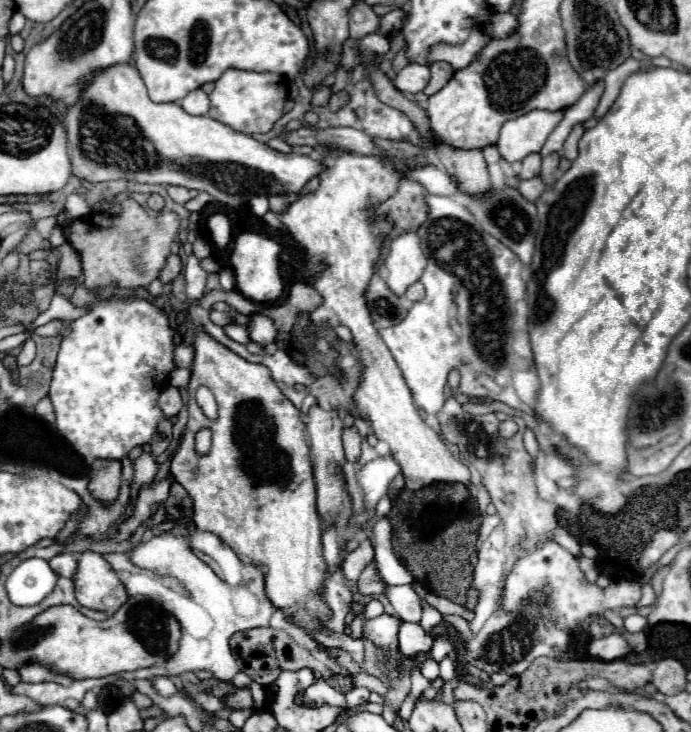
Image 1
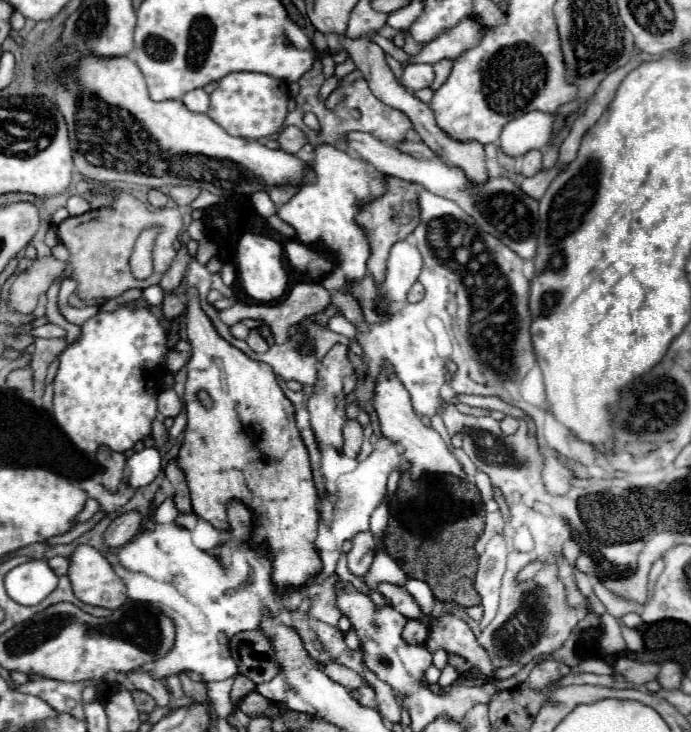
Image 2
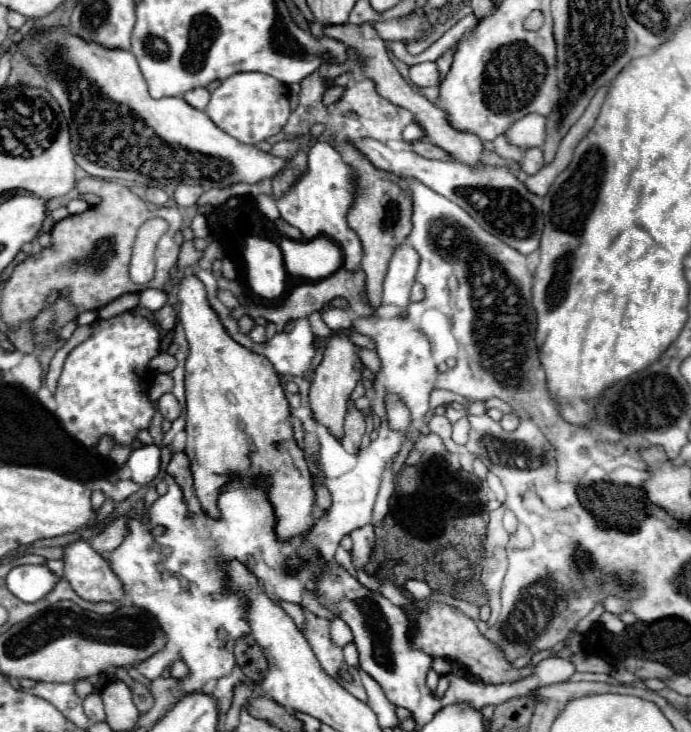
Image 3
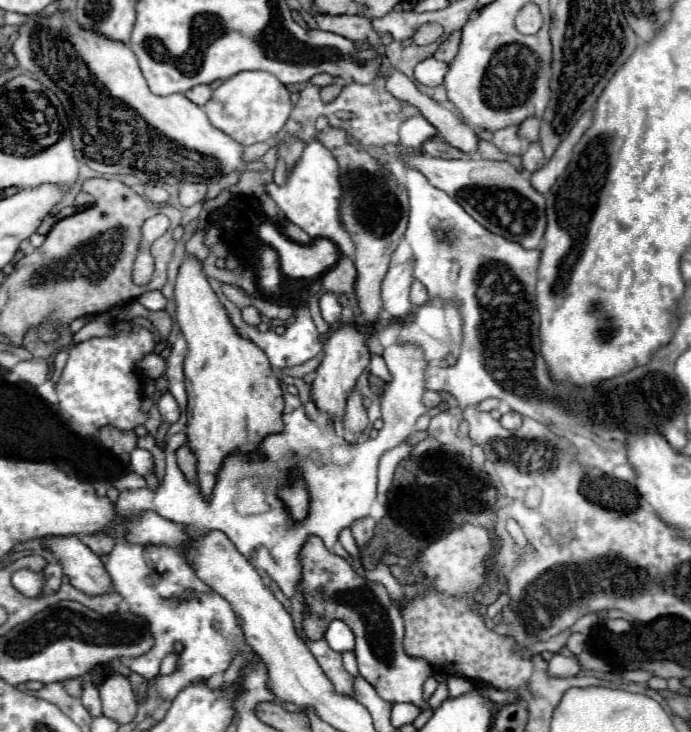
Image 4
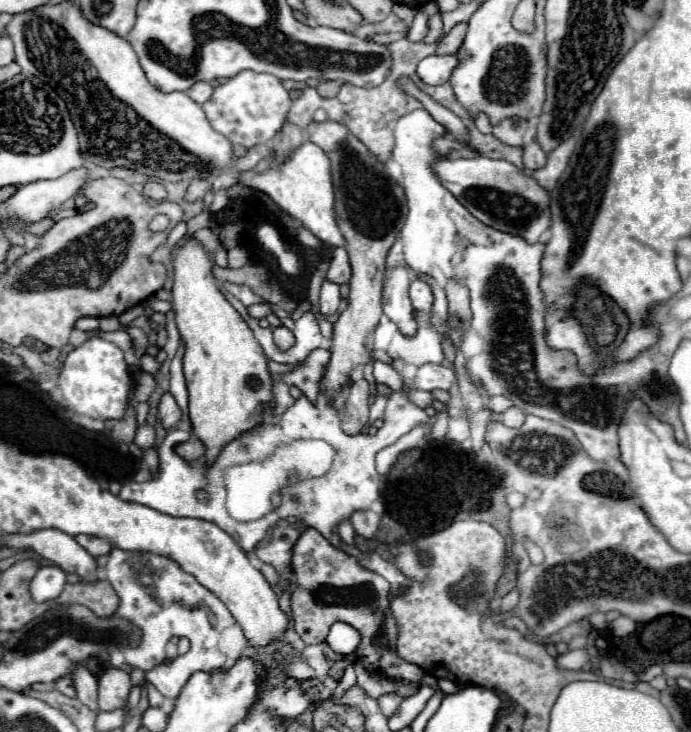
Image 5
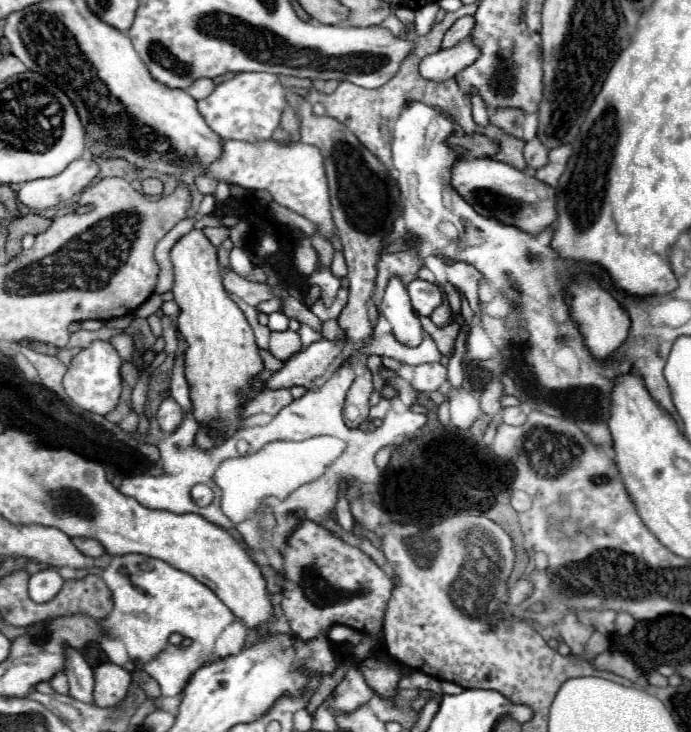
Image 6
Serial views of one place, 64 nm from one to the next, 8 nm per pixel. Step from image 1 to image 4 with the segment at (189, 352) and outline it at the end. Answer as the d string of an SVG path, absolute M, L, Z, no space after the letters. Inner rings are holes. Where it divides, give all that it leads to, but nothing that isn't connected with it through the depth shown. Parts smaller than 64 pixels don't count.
M152 353L148 354L140 364L138 364L140 368L142 368L142 372L148 376L148 378L160 378L162 374L164 374L164 370L167 369L167 363L160 354Z

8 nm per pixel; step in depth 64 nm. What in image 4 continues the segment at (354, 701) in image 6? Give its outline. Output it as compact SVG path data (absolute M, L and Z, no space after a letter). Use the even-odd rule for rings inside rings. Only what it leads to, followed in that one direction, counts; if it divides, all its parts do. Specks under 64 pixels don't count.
M310 538L304 544L300 562L304 570L302 594L310 610L310 616L304 618L306 636L310 640L320 638L326 632L326 626L340 618L356 636L356 660L360 676L364 676L384 700L392 704L408 702L418 706L420 712L426 712L428 700L424 700L422 694L424 680L430 676L432 666L426 660L408 656L404 652L404 618L400 616L400 608L388 598L384 586L360 578L346 560L328 552L320 538Z

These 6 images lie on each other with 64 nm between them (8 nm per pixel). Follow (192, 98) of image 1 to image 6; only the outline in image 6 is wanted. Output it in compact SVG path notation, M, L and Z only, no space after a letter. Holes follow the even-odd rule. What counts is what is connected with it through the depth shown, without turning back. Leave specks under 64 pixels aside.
M200 78L200 80L196 80L186 92L188 92L194 100L204 100L204 98L208 98L208 96L212 94L212 90L214 90L214 82L208 80L208 78Z

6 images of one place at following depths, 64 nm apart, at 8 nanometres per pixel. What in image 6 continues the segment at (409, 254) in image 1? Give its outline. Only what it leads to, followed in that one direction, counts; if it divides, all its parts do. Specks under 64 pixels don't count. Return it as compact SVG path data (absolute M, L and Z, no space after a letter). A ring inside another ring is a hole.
M394 276L384 292L384 298L380 302L382 314L388 318L388 322L394 326L394 334L400 342L416 346L422 340L422 326L420 318L414 312L410 304L410 296L406 290L406 284L402 282L400 276Z

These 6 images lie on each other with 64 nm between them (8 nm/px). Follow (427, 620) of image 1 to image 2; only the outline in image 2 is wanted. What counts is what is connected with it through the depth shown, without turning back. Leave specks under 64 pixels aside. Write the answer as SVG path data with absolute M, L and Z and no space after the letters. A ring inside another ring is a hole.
M412 578L412 580L406 582L406 590L418 600L418 604L422 608L422 614L424 614L424 620L426 622L432 620L434 618L434 602L436 602L436 598L432 596L432 590L428 588L428 584L422 582L422 580Z

